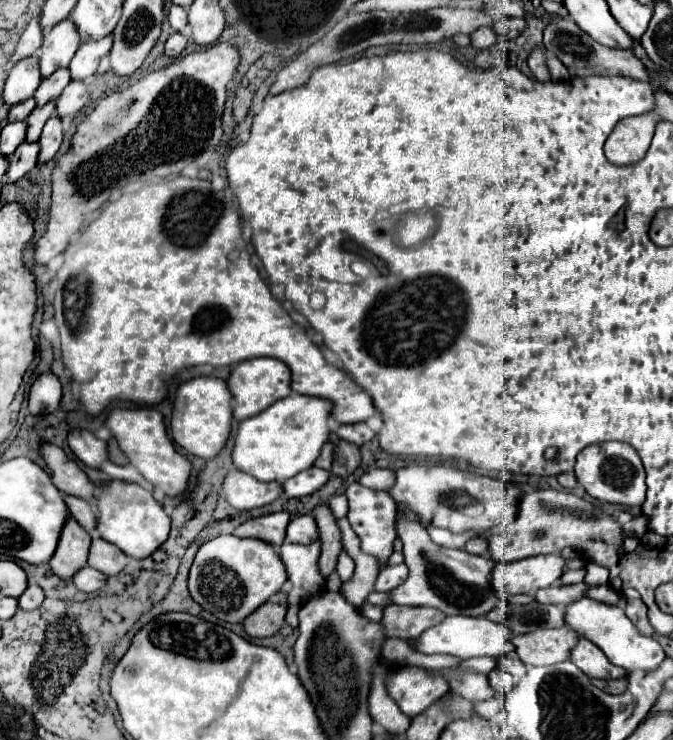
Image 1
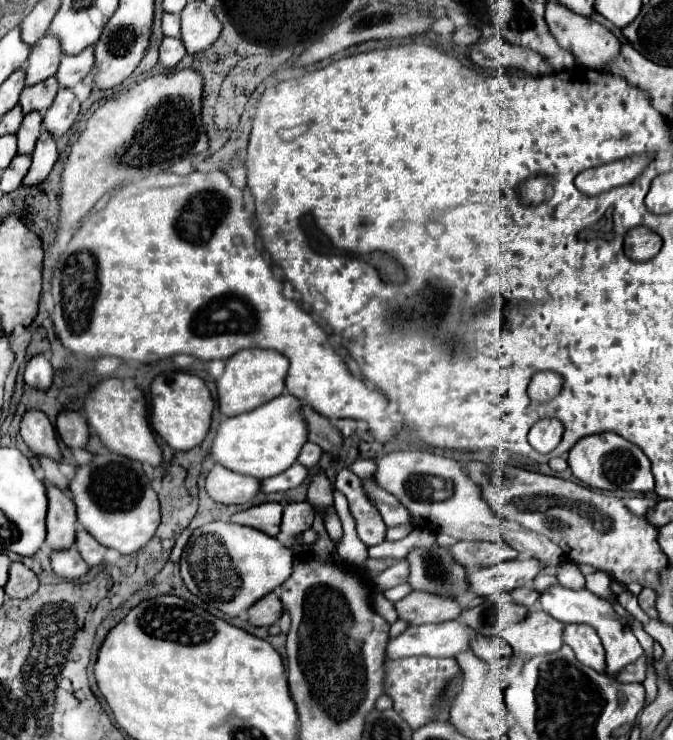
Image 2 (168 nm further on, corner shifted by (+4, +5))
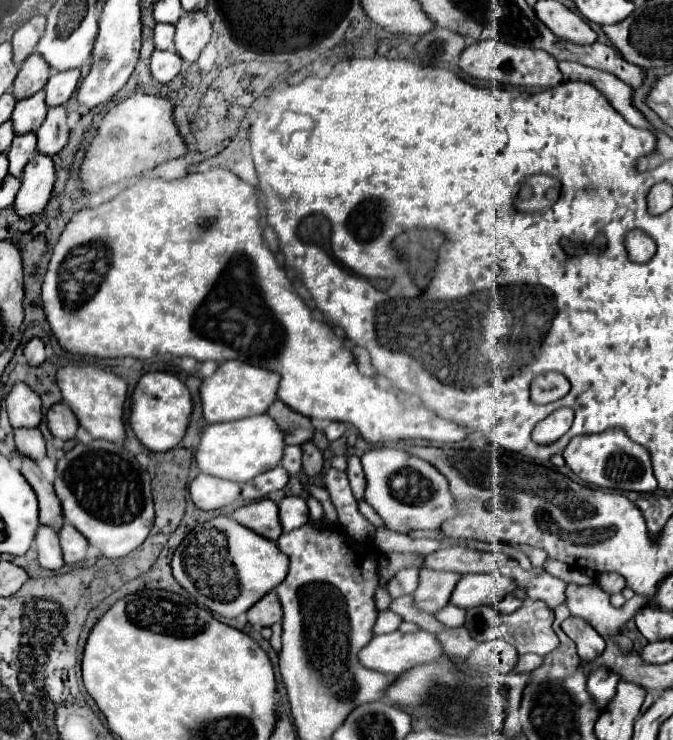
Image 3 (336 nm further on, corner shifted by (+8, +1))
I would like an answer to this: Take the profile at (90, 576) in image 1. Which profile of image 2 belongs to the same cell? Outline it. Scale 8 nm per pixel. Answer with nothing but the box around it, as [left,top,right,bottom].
[49,547,87,579]

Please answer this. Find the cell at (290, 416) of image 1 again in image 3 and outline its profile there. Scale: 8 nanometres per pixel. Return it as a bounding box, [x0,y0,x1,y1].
[195,413,285,483]

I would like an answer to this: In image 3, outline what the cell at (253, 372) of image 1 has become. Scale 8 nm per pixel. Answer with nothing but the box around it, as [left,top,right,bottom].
[201,361,279,423]

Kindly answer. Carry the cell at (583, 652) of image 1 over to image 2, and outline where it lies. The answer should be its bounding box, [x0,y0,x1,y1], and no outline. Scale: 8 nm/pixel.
[563,623,605,673]

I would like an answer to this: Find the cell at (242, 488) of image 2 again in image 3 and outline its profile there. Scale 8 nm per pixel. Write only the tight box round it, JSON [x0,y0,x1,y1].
[189,473,241,509]

